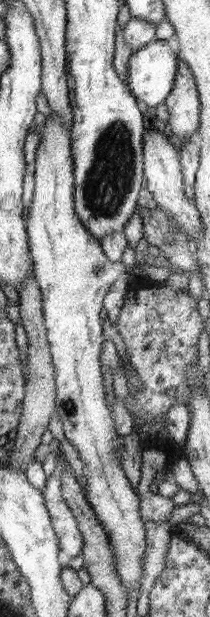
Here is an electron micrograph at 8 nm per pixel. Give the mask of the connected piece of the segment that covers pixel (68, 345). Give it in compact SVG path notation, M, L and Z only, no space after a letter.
M56 112L46 118L45 126L40 129L42 141L37 149L36 159L32 162L34 171L34 191L32 203L27 209L29 218L29 242L33 254L33 276L41 288L44 298L44 318L48 327L49 348L52 350L53 361L57 372L57 410L58 417L64 424L66 439L78 451L84 462L86 478L86 499L103 525L114 553L114 565L127 593L141 588L142 563L146 547L146 531L140 521L140 505L130 481L114 459L118 451L114 445L118 441L118 433L114 429L112 411L105 398L106 388L102 381L100 367L100 349L102 349L102 299L108 293L110 286L118 281L123 273L130 271L121 262L112 262L101 246L100 240L94 237L82 225L75 212L73 200L73 185L75 183L75 159L71 152L70 129L68 129Z

